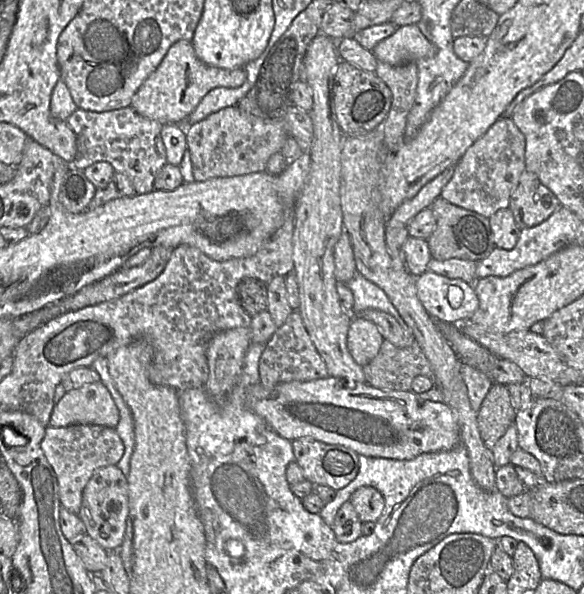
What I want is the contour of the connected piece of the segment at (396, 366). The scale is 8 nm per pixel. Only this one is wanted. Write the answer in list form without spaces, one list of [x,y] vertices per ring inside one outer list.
[[[384,339],[378,354],[362,367],[366,383],[384,390],[409,391],[418,375],[434,379],[431,364],[417,342],[399,348]]]

